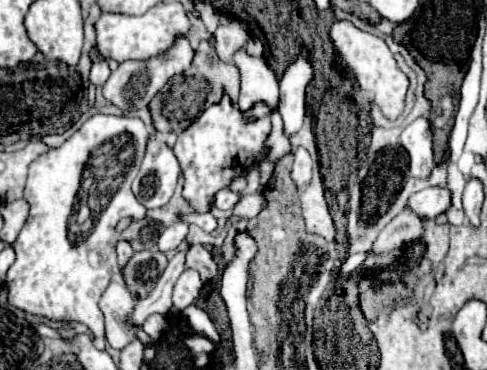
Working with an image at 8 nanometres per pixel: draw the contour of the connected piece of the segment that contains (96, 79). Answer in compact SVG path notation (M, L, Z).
M100 60L100 62L94 62L92 64L92 70L90 70L90 82L94 86L102 86L110 76L110 68L108 68L108 62L106 60Z

